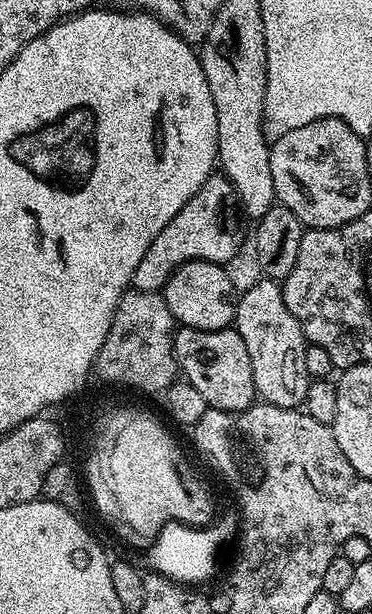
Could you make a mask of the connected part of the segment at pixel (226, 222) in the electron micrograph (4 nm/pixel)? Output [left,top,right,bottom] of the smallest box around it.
[130,174,239,292]

